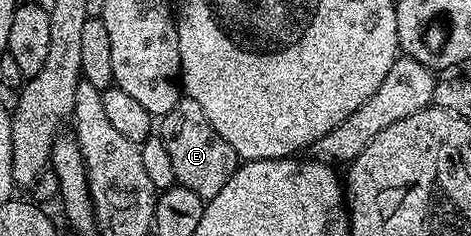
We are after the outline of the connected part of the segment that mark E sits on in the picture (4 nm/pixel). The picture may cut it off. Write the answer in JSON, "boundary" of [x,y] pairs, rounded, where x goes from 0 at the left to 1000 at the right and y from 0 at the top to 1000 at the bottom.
{"boundary":[[[386,407],[374,453],[365,453],[365,470],[342,500],[340,547],[342,530],[340,576],[348,623],[357,631],[359,669],[365,674],[376,780],[399,792],[399,809],[416,809],[416,826],[431,843],[456,835],[467,792],[484,775],[484,758],[507,708],[510,674],[501,640],[484,623],[459,538],[442,521],[442,487],[433,487],[425,436],[416,436],[416,419],[406,411]]]}

